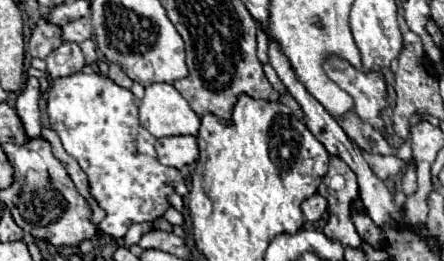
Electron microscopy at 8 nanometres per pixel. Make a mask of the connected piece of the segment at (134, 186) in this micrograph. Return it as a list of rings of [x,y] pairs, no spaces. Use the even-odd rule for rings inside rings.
[[[76,73],[70,77],[54,79],[48,91],[48,117],[50,127],[60,135],[62,145],[68,155],[72,155],[82,171],[90,179],[90,191],[98,199],[100,207],[106,211],[104,221],[100,221],[98,229],[120,239],[126,235],[130,225],[154,221],[168,207],[166,197],[172,193],[172,181],[184,181],[184,177],[166,165],[160,165],[154,151],[154,137],[138,123],[138,105],[140,101],[124,87],[118,87],[108,77],[98,73]]]

